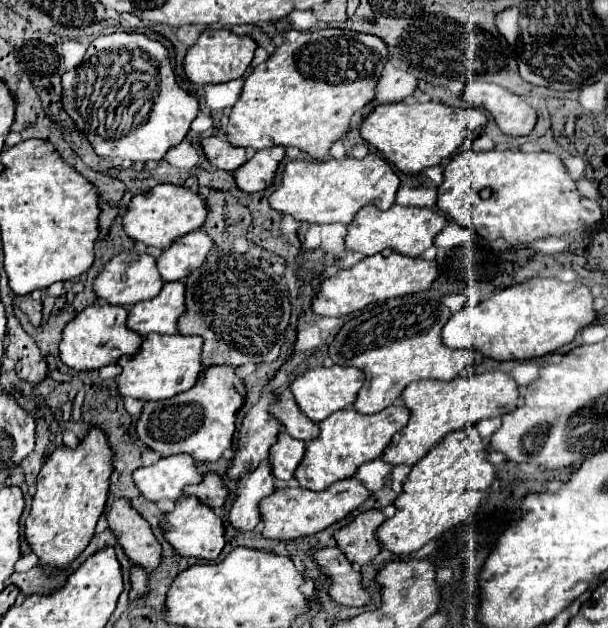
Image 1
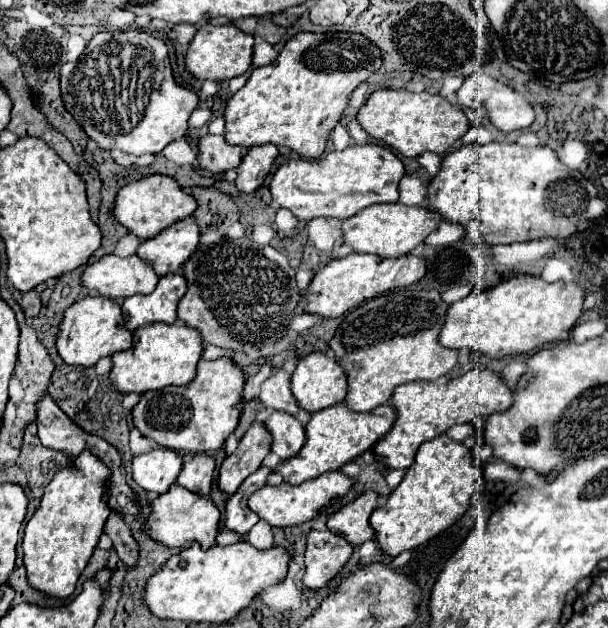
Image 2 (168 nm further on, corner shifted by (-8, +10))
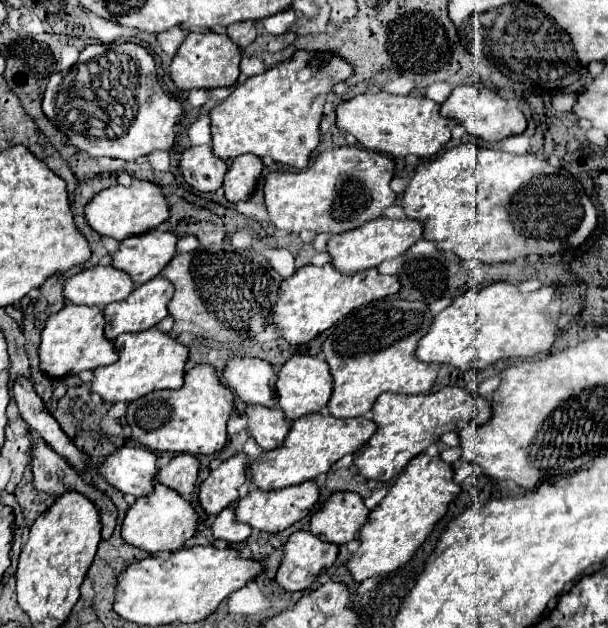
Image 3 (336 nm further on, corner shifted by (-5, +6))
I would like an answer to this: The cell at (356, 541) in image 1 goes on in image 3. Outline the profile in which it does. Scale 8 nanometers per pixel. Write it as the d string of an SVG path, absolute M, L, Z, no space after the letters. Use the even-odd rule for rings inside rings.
M335 492L325 500L323 508L311 516L309 530L317 538L339 546L357 536L367 516L369 510L365 508L363 498L359 494Z

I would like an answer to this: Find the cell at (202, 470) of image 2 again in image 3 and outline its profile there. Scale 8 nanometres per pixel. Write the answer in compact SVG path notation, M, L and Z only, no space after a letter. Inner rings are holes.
M179 454L169 460L167 466L157 470L155 482L161 482L175 492L179 492L183 498L191 498L195 484L199 476L199 460L191 454Z

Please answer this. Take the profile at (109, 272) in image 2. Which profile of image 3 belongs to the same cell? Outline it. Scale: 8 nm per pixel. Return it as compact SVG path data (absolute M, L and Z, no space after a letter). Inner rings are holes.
M95 266L71 276L63 284L63 296L69 304L107 306L111 302L125 300L135 288L133 280L111 266Z

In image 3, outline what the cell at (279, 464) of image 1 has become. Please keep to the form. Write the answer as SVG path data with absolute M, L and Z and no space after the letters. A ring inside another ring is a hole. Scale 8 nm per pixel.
M247 406L247 428L255 442L263 450L273 450L281 446L289 432L289 424L285 420L285 414L279 408L267 408L267 406Z

